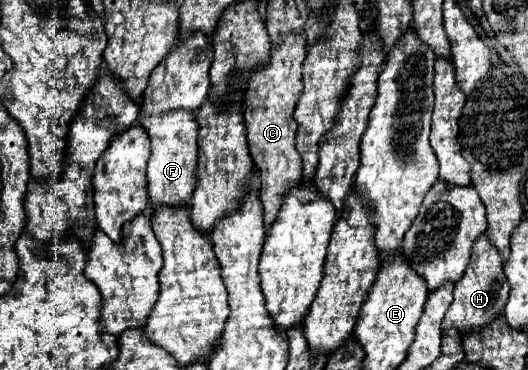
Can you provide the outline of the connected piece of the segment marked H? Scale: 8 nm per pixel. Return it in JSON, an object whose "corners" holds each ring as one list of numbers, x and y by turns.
{"corners":[[480,234,472,246,472,258,464,272,464,276,454,286,454,302,450,304,446,318,442,322,442,330,458,328,460,332,468,328,480,328,490,324,500,312,504,312,508,300,508,282,502,272,502,256,496,246,488,240,486,234]]}

